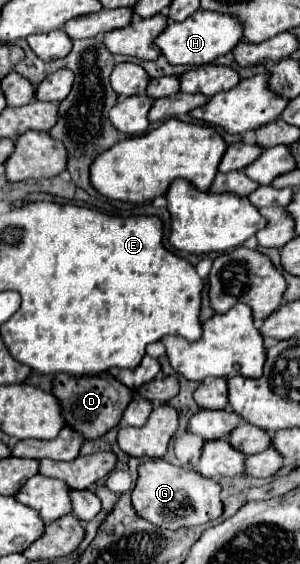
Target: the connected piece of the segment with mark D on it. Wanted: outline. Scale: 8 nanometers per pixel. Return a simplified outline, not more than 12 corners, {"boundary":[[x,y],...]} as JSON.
{"boundary":[[110,374],[52,382],[66,426],[84,440],[116,428],[132,390]]}

